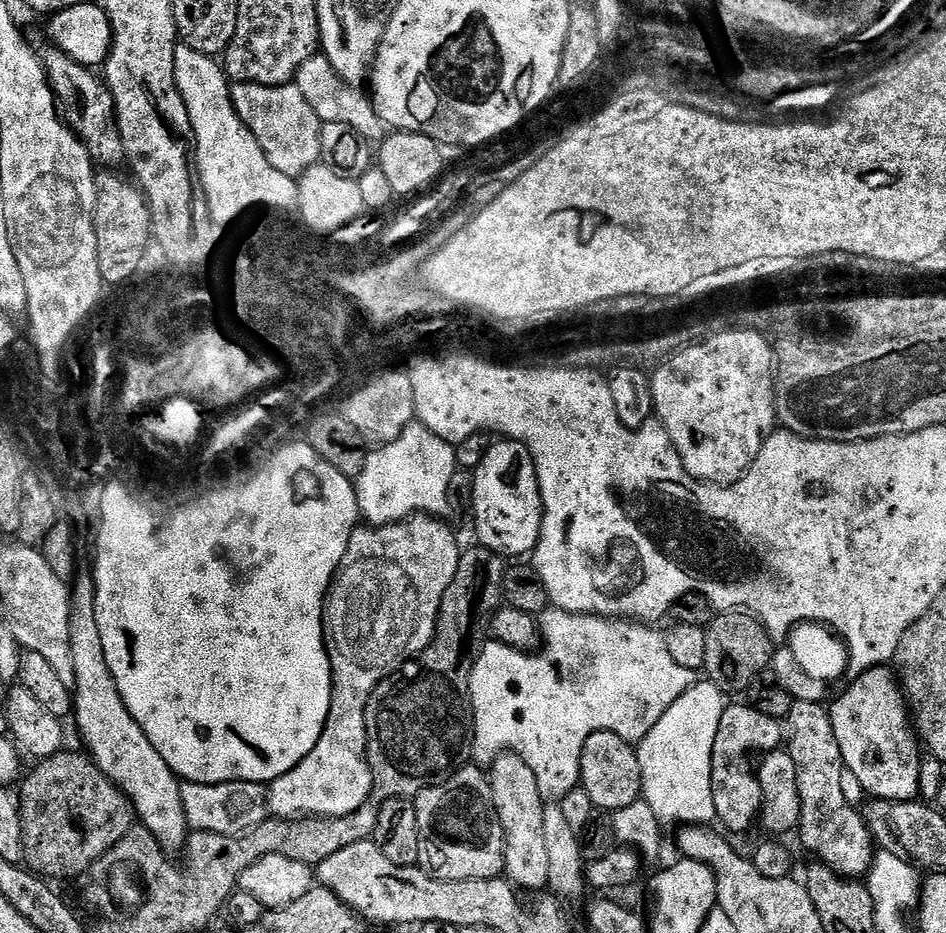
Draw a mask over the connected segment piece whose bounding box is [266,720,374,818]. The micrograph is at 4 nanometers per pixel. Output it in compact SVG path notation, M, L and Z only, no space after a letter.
M328 720L320 735L320 741L314 748L286 774L282 774L277 780L267 785L266 795L268 797L268 810L276 818L307 818L319 816L321 818L339 818L341 816L352 816L363 806L374 792L374 768L371 763L366 766L354 764L356 760L370 760L370 758L352 758L350 762L350 748L346 742L338 740L340 736L334 732L334 724Z

